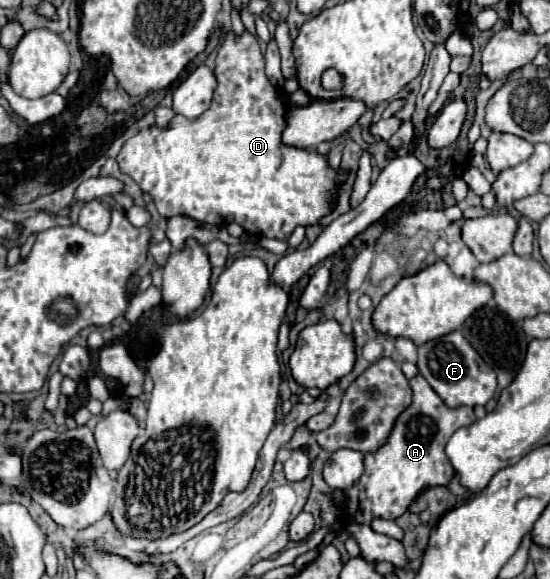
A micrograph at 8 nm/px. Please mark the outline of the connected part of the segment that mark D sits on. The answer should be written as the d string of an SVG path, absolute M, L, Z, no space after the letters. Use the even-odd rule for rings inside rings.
M233 31L225 33L217 51L213 73L217 89L213 91L209 109L197 119L175 115L167 129L157 129L155 125L141 129L123 145L117 157L121 171L133 177L133 181L155 199L159 215L167 219L175 215L189 215L211 225L229 225L235 221L249 235L287 239L297 225L309 227L329 215L333 201L339 195L339 187L347 181L349 171L329 167L327 157L317 151L283 145L281 133L287 125L289 107L285 97L265 75L265 59L259 51L257 37L249 31L243 31L241 37Z

